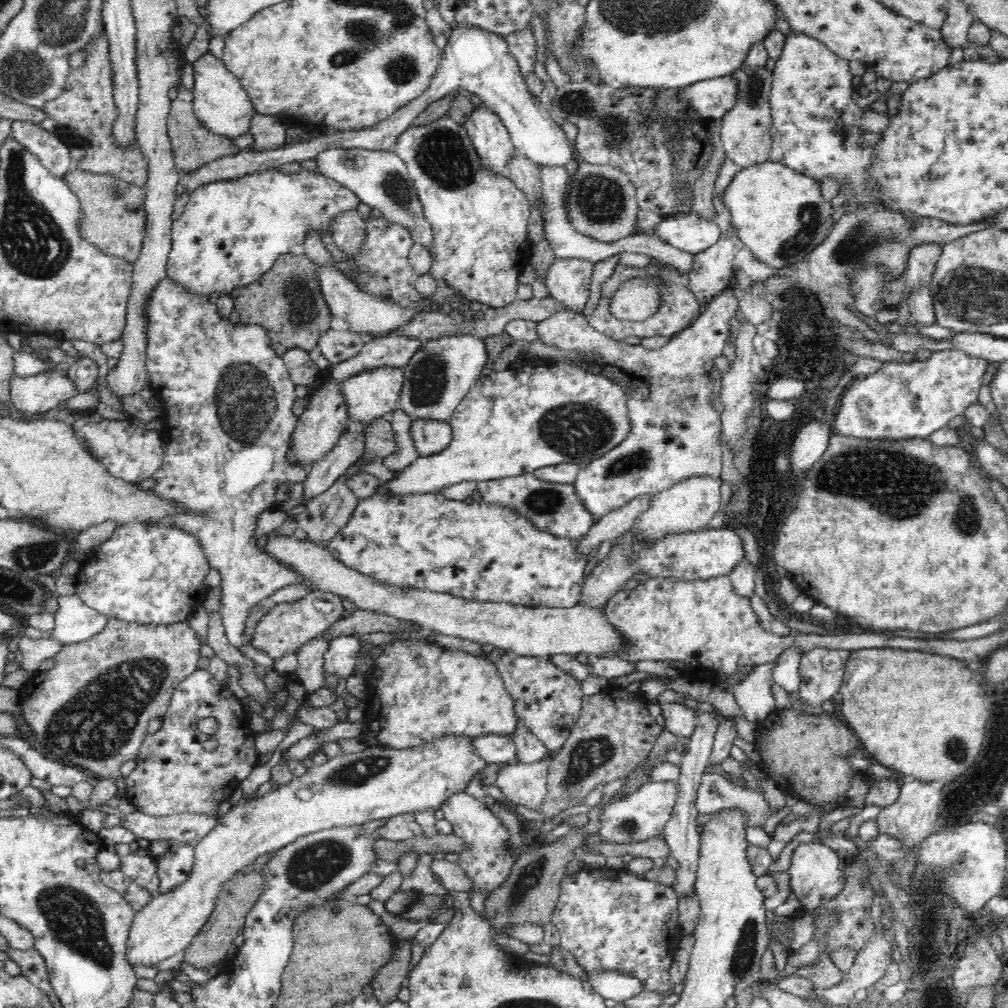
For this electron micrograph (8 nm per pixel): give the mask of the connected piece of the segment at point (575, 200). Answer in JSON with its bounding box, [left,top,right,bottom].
[567,161,638,243]

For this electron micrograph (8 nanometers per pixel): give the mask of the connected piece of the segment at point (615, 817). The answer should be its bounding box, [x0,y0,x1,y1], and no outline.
[598,780,678,844]

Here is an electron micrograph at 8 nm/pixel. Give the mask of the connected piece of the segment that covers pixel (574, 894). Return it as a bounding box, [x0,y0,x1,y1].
[551,866,682,992]

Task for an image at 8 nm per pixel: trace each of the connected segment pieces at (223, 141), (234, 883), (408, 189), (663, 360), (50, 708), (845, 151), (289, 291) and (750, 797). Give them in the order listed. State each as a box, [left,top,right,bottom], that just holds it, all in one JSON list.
[[167,85,243,173],[184,872,264,970],[315,147,432,248],[535,290,738,524],[18,618,202,792],[770,31,887,212],[231,250,332,356],[695,772,777,828]]

